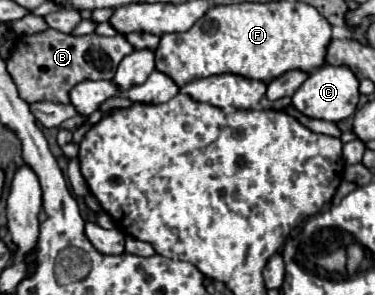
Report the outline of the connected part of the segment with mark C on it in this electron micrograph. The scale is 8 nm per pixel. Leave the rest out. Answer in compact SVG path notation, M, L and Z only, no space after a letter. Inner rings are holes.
M323 65L309 73L305 83L297 89L293 95L293 105L301 115L313 117L313 119L323 119L337 123L341 119L347 119L355 113L355 107L359 103L359 81L353 75L351 69L347 67L333 67L333 65Z

